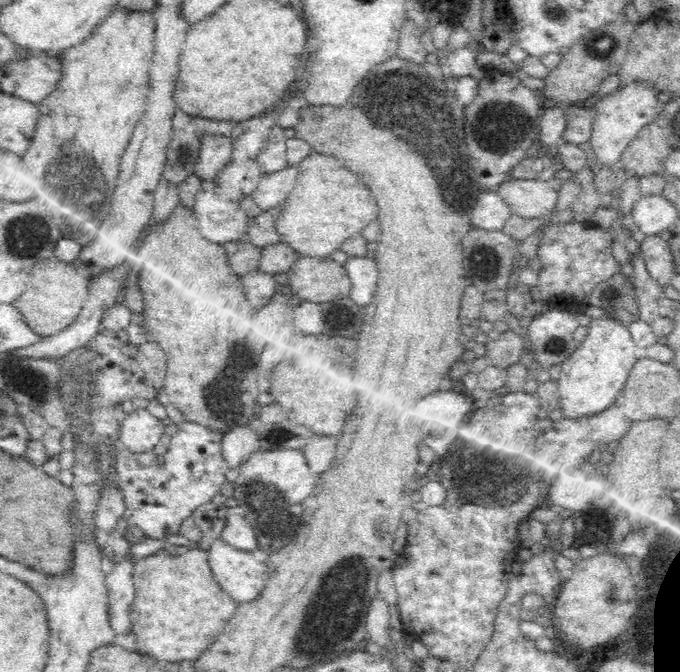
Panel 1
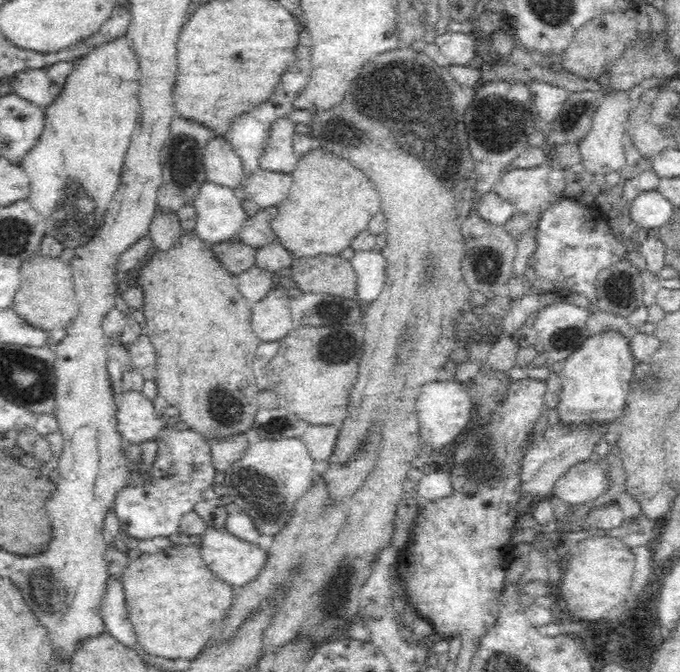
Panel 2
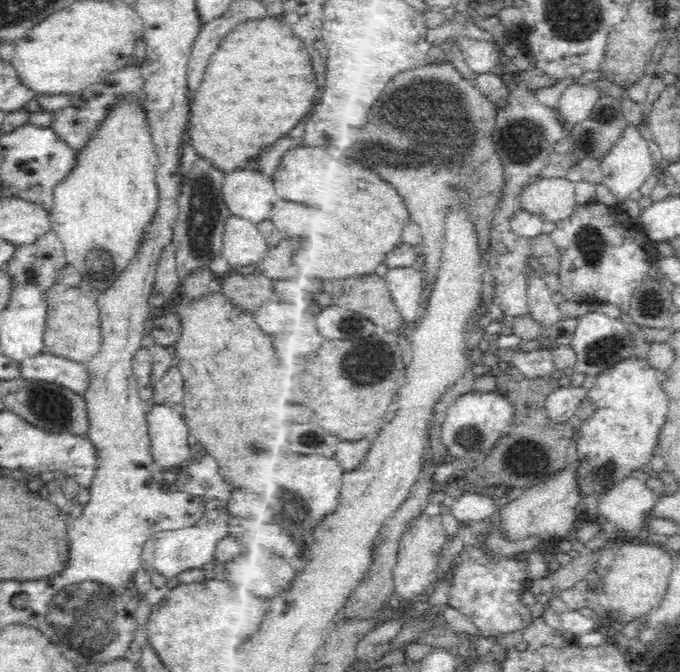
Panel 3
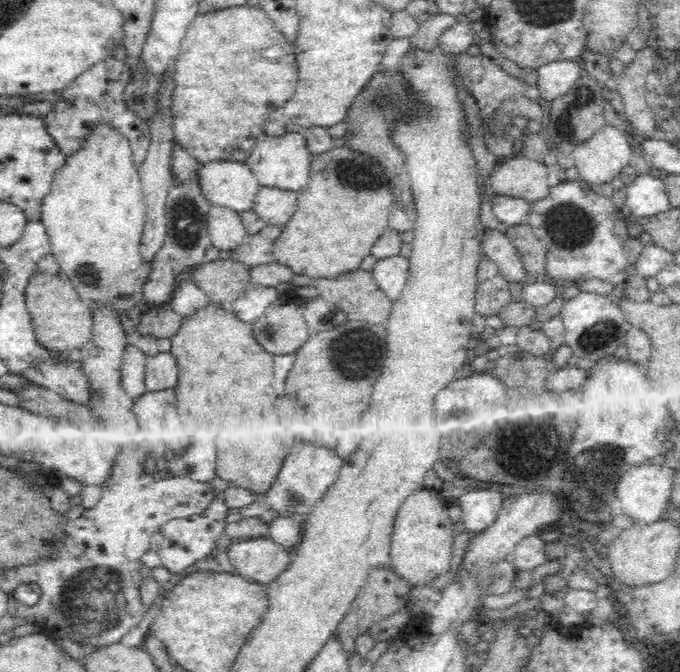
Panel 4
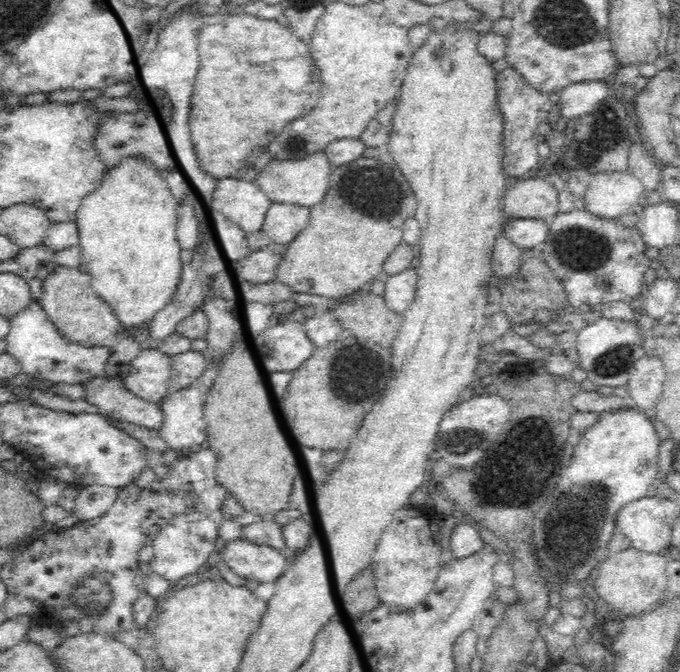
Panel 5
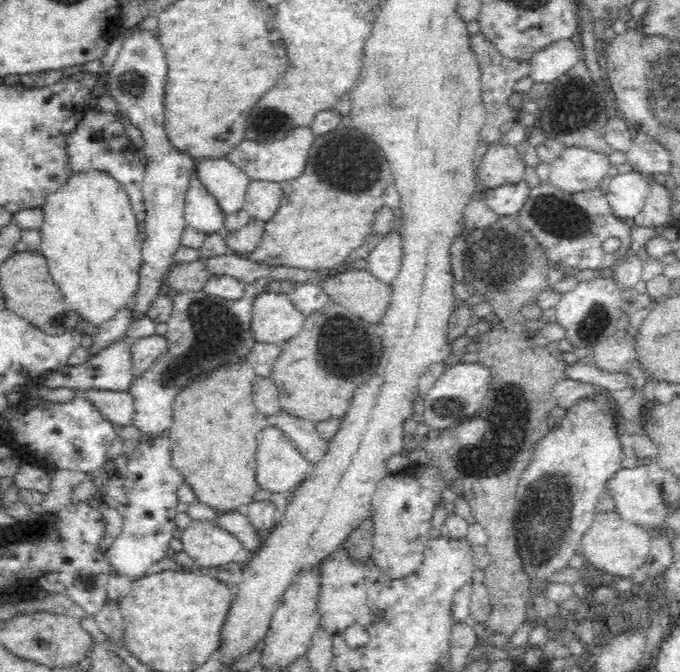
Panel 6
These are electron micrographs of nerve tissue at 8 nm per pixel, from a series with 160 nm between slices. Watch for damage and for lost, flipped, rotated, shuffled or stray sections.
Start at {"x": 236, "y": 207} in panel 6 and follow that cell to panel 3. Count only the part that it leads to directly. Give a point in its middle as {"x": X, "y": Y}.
{"x": 251, "y": 195}

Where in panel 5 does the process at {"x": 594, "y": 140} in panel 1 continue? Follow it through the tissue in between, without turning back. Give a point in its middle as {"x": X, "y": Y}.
{"x": 613, "y": 194}

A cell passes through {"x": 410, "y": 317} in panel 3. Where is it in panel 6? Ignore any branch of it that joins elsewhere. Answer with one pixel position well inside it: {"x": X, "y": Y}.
{"x": 384, "y": 262}

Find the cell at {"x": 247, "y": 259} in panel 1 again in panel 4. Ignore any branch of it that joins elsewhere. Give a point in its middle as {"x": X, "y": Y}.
{"x": 224, "y": 281}

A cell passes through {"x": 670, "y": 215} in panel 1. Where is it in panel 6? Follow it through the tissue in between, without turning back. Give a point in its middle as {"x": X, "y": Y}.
{"x": 627, "y": 192}

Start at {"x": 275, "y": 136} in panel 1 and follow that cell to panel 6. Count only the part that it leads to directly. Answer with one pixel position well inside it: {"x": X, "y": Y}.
{"x": 285, "y": 159}

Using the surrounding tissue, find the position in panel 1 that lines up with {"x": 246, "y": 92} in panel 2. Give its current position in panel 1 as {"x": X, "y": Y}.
{"x": 249, "y": 96}

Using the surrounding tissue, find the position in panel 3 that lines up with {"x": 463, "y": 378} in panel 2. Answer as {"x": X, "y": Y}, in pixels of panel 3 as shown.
{"x": 493, "y": 391}

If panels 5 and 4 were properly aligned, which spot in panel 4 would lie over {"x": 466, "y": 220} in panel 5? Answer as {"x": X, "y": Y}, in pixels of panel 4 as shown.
{"x": 454, "y": 199}

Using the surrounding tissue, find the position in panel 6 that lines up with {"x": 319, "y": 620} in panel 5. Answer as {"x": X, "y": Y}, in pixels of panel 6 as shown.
{"x": 284, "y": 604}

